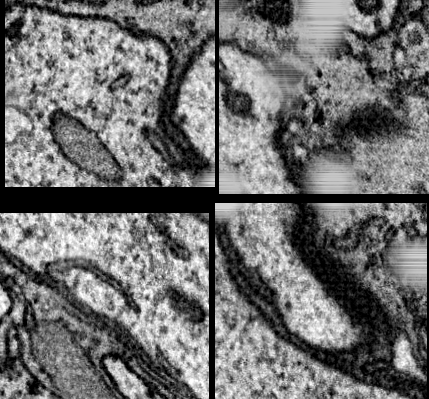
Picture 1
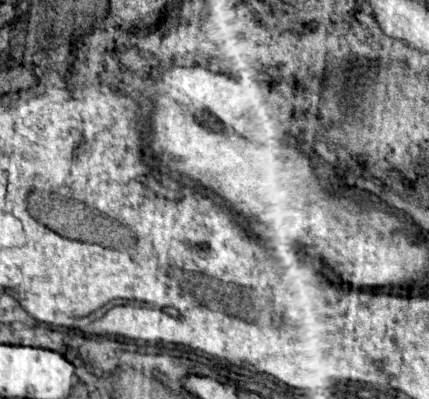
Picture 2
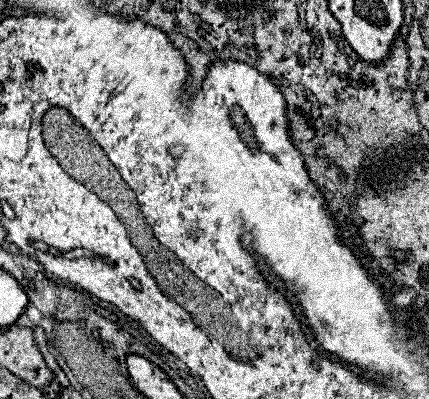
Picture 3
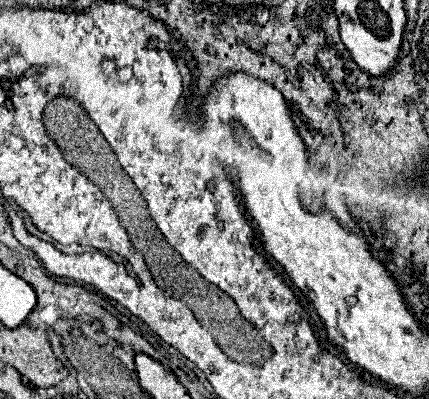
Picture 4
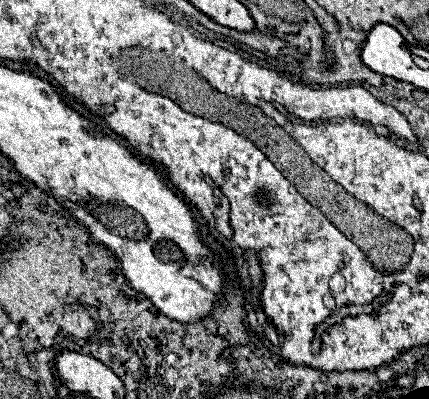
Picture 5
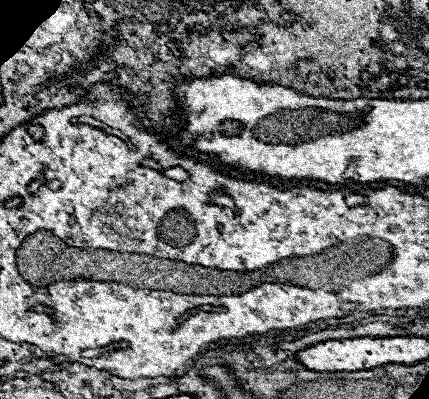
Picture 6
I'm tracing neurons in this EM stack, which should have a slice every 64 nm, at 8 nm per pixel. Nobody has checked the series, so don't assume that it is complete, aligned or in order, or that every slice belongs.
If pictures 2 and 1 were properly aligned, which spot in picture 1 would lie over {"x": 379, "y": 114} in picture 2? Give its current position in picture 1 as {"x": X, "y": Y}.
{"x": 403, "y": 186}

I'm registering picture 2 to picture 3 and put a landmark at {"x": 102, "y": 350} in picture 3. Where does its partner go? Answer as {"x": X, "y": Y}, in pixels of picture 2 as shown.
{"x": 167, "y": 385}

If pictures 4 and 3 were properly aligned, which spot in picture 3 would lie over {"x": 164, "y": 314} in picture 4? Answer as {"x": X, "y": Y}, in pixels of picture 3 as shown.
{"x": 161, "y": 316}

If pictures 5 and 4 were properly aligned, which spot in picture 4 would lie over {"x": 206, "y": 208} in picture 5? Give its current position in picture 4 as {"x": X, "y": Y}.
{"x": 232, "y": 197}

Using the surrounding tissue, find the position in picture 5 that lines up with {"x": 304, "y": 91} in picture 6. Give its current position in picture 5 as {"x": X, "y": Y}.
{"x": 78, "y": 232}

